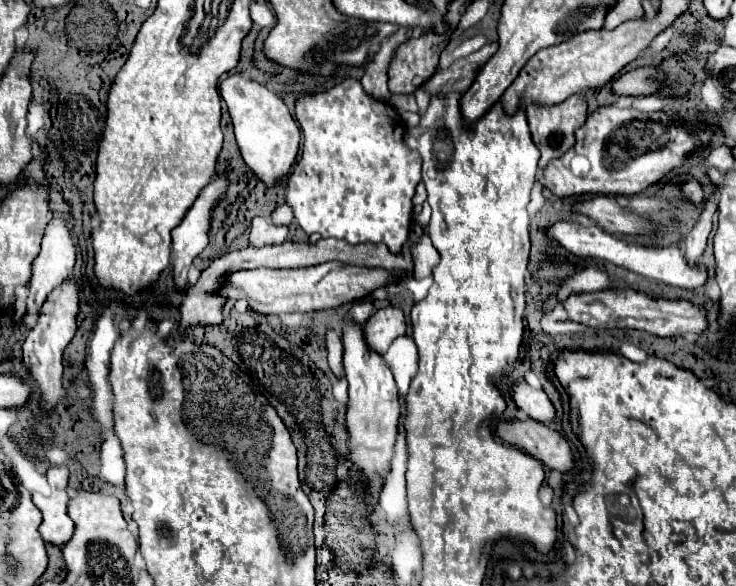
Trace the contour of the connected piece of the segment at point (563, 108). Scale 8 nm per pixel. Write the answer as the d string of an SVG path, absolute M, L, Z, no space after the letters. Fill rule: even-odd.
M580 94L570 96L568 100L556 104L556 106L534 106L534 104L526 104L526 118L530 124L530 132L532 132L532 140L538 146L538 150L542 152L540 158L540 168L546 168L550 164L550 160L560 158L568 148L572 148L574 144L574 132L584 126L586 120L586 102Z

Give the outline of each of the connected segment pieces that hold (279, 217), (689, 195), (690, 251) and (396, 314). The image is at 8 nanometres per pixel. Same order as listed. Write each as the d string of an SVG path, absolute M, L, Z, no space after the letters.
M282 204L272 212L272 222L278 226L288 226L292 222L292 218L294 218L294 214L292 214L292 208L288 208L288 204Z
M684 180L678 188L680 188L686 202L690 202L694 206L700 206L704 202L704 190L698 180Z
M712 194L706 204L704 204L704 210L700 214L700 218L696 220L694 228L688 232L686 236L686 248L684 248L684 258L688 260L688 264L696 264L700 260L700 256L704 254L704 248L706 248L706 240L708 240L708 234L712 230L712 216L716 212L716 202L718 202L718 196Z
M400 308L378 310L362 326L368 348L372 348L378 354L384 354L388 346L394 342L394 338L404 334L404 328L406 328L406 322Z

